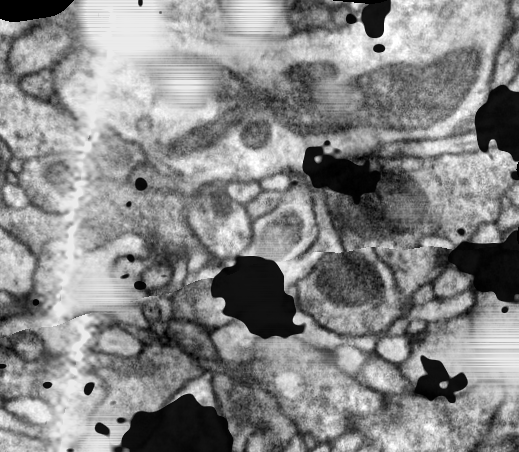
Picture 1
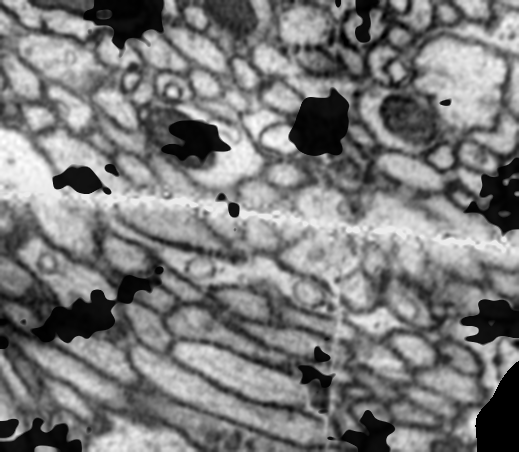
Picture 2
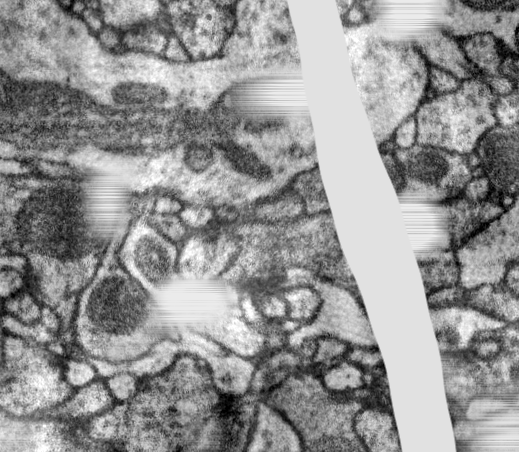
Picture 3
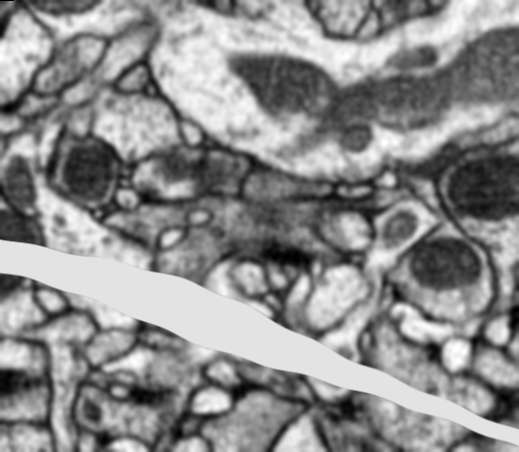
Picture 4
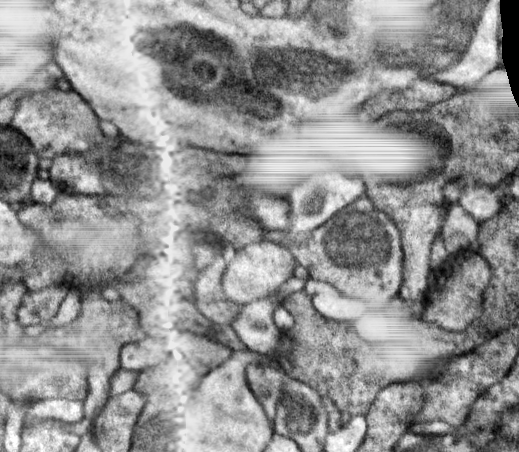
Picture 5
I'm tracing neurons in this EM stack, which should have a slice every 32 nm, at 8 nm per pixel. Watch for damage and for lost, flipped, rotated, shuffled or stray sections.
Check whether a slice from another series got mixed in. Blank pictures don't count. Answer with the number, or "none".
2

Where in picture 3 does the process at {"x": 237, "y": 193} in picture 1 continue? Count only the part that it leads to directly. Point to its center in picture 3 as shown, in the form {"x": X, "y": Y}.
{"x": 196, "y": 219}

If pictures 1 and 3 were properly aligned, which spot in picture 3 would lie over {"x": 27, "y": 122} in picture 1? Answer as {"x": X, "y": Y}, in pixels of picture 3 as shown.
{"x": 455, "y": 117}

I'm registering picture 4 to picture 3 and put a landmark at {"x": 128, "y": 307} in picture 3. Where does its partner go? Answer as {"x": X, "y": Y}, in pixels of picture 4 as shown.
{"x": 433, "y": 265}

